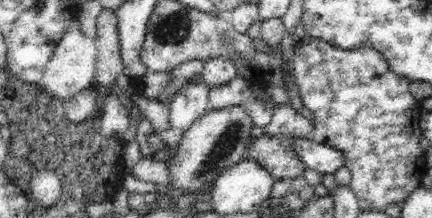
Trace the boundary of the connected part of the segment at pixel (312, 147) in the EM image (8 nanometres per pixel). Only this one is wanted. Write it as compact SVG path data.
M293 138L290 144L312 171L334 175L340 167L345 167L344 155L337 149L315 143L312 139Z

